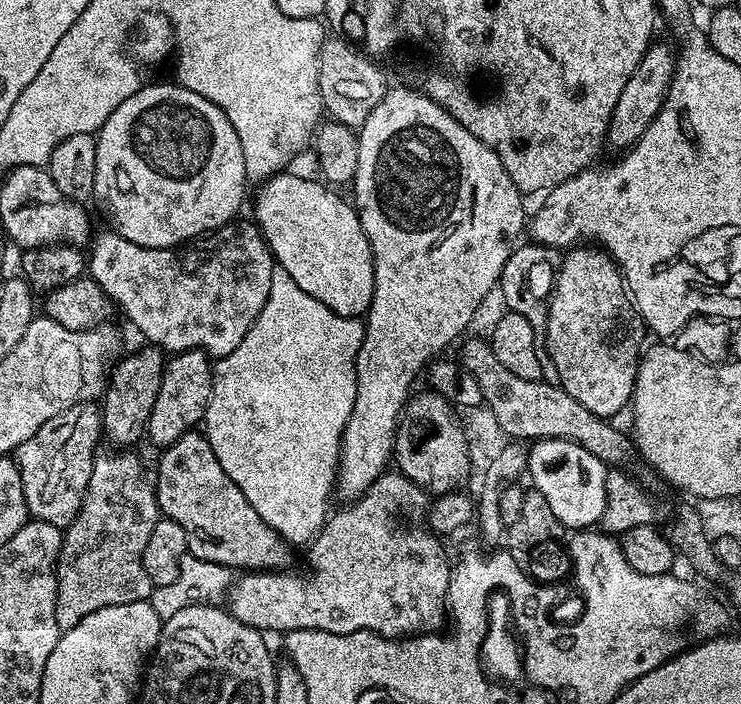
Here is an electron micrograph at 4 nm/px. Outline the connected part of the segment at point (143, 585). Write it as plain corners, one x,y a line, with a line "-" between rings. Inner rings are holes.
104,450
97,451
92,473
90,474
90,486
86,486
86,494
84,495
82,506
78,510
74,522
63,529
64,541
60,543
60,557
56,560
56,617
58,618
58,626
61,632
78,626
78,622
82,622
82,618
86,618
86,614
94,614
94,610
106,610
106,606
122,606
126,602
148,600
152,594
152,583
142,566
142,550
146,550
146,542
150,539
150,534
153,532
154,526
162,519
160,507
156,505
156,489
150,483
149,477
148,480
144,477
144,468
140,465
139,458
132,453
135,451
108,451
112,452
104,452

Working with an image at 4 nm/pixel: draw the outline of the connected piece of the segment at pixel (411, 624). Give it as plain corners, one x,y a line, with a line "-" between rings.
389,470
343,507
341,512
333,511
324,527
312,537
307,549
308,573
305,576
295,576
292,570
249,571
227,591
228,613
238,618
238,622
246,622
246,626
265,634
314,630
341,636
373,632
387,640
398,640
443,629
440,627
446,624
452,564
440,545
441,537
428,525
429,493
406,478
403,472

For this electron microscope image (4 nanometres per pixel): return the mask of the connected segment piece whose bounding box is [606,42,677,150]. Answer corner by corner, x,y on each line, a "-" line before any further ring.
653,42
649,44
646,54
642,54
642,62
634,66
634,74
622,86
622,95
619,96
614,110
608,119
607,147
627,150
636,143
638,138
654,122
658,110
662,110
662,102
670,90
670,82
676,73
677,53
668,44

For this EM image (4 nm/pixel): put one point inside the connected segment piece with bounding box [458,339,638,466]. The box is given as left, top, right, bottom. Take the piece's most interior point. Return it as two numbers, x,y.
528,410

